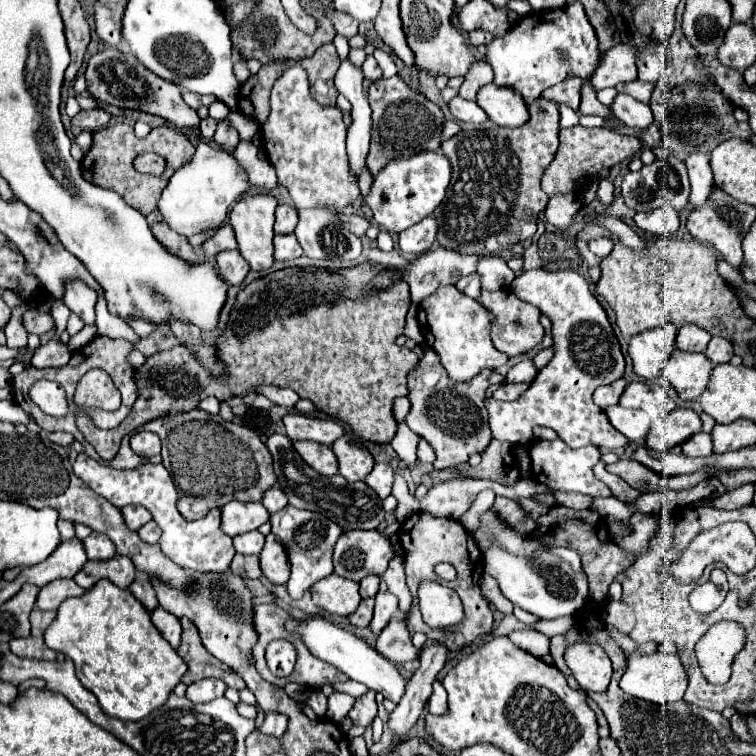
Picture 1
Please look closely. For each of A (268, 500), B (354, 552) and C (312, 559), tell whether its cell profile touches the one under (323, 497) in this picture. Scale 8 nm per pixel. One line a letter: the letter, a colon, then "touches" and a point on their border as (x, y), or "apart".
A: touches (283, 491)
B: touches (360, 529)
C: touches (317, 513)

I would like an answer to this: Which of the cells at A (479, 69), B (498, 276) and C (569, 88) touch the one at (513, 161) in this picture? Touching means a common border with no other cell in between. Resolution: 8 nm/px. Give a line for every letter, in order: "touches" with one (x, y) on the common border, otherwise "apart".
A: apart
B: touches (491, 255)
C: touches (549, 99)

